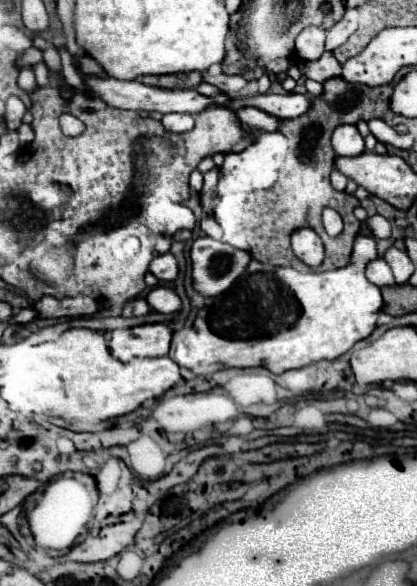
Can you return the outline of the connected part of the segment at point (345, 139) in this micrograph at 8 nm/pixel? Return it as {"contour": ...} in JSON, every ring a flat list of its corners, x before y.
{"contour":[[344,124,334,130,332,148,338,156,360,156,364,154,364,138,356,130,356,126]]}

